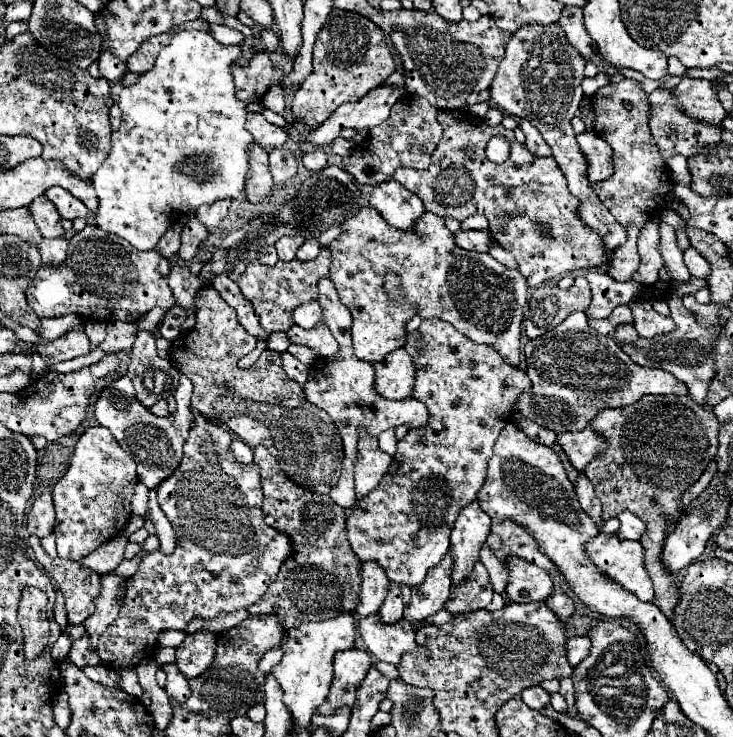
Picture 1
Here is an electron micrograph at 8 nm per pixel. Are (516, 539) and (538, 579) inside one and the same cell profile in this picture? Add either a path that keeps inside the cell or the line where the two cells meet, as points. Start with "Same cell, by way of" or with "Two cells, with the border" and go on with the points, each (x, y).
Two cells, with the border (502, 562), (508, 560), (510, 556), (519, 556), (521, 559), (535, 563), (535, 565), (538, 565), (547, 572)

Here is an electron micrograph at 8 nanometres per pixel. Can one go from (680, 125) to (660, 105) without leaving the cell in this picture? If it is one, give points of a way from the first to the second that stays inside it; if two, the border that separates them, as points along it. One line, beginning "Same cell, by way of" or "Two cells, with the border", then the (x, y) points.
Same cell, by way of (673, 113)

